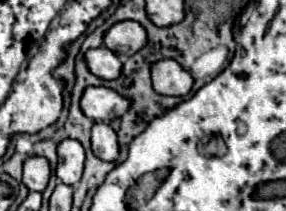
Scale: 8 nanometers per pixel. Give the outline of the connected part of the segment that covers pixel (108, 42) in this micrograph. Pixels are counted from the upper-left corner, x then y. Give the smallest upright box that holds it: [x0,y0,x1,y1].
[104,21,148,57]

